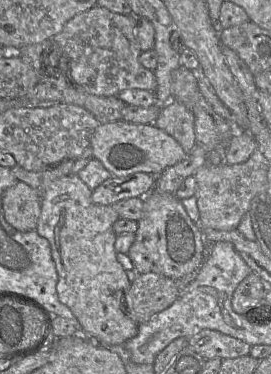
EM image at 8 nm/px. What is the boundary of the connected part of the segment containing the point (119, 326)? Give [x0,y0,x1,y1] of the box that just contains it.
[35,174,139,345]

